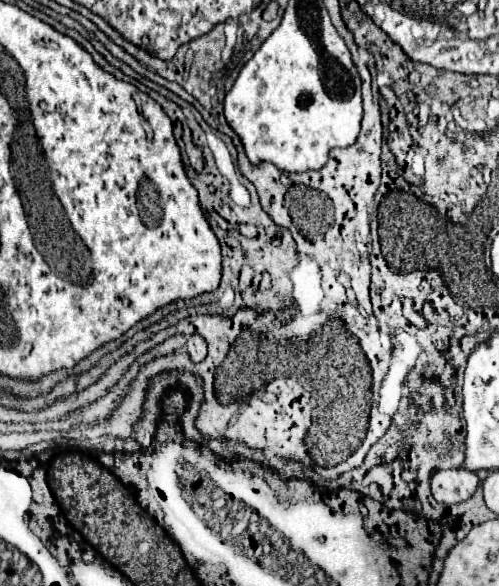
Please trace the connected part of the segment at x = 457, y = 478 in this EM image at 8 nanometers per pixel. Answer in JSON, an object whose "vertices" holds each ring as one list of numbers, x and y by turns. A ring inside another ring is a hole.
{"vertices":[[439,470,431,478,431,492,433,498,441,498,441,502,463,502,473,496,479,478,477,474,463,472,463,470]]}

